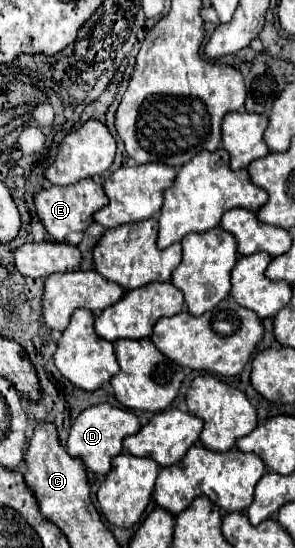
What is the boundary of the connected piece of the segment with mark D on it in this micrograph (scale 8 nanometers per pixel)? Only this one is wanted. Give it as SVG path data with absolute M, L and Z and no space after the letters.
M96 404L96 406L86 408L74 420L74 424L70 428L66 450L70 456L82 458L90 472L108 474L108 470L112 468L112 458L122 452L122 438L128 434L134 434L138 430L140 430L140 422L132 412L110 406L110 404Z

